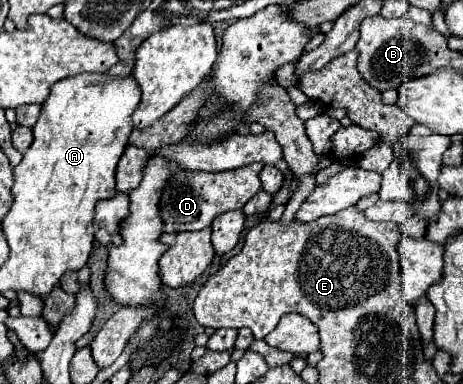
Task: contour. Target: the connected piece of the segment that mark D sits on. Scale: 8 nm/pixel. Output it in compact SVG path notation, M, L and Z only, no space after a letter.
M250 163L236 171L220 171L220 173L204 173L180 169L176 175L164 185L160 195L160 217L164 221L164 233L180 233L180 231L200 231L212 225L212 219L224 211L242 209L242 205L258 193L260 189L260 171L262 163Z

